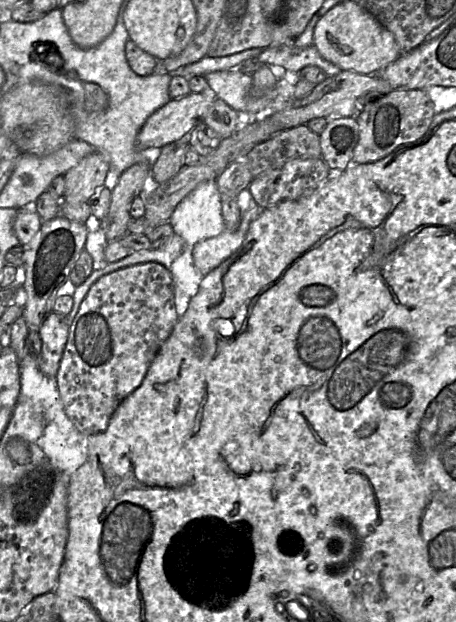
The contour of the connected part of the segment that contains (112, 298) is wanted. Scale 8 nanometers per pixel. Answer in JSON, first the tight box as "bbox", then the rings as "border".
{"bbox":[56,262,178,437],"border":[[[158,262],[116,270],[91,286],[69,329],[56,375],[65,414],[77,430],[90,437],[107,428],[122,400],[141,385],[178,319],[172,274]]]}

